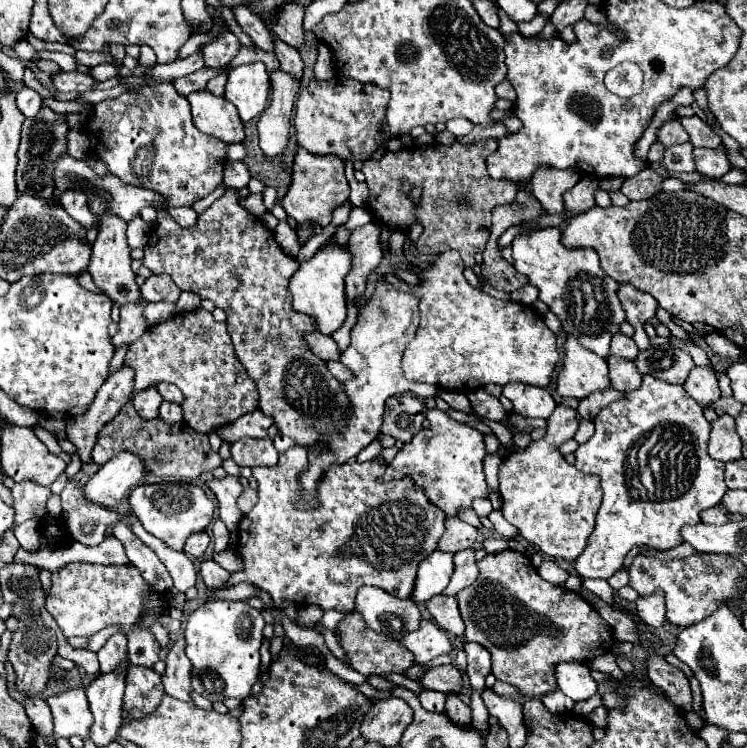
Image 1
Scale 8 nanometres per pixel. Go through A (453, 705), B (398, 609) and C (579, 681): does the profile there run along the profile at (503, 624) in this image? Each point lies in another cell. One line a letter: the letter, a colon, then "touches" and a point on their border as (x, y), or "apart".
A: apart
B: apart
C: touches (561, 663)

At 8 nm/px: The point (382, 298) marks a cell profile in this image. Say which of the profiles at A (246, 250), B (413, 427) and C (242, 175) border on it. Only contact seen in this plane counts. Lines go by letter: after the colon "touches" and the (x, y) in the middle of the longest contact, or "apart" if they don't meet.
A: touches (349, 401)
B: touches (393, 396)
C: apart

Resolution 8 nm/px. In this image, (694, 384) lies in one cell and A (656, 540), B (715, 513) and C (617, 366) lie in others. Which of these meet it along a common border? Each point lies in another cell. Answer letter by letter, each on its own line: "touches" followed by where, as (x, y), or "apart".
A: touches (692, 397)
B: apart
C: apart

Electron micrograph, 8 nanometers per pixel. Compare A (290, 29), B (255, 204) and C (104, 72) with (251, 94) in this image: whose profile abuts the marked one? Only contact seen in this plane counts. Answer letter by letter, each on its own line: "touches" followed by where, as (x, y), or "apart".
A: apart
B: apart
C: apart

